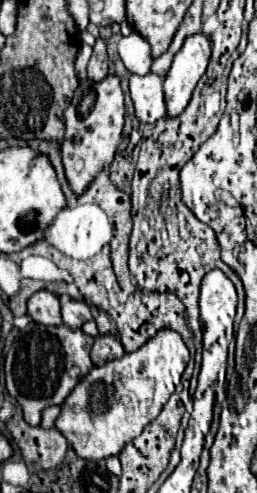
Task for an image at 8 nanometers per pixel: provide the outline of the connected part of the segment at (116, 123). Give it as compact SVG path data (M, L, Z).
M110 73L102 81L90 81L88 77L80 81L70 107L64 111L64 123L66 133L62 141L62 161L66 179L74 193L82 193L96 177L96 173L112 163L122 137L124 93L120 87L120 77Z

